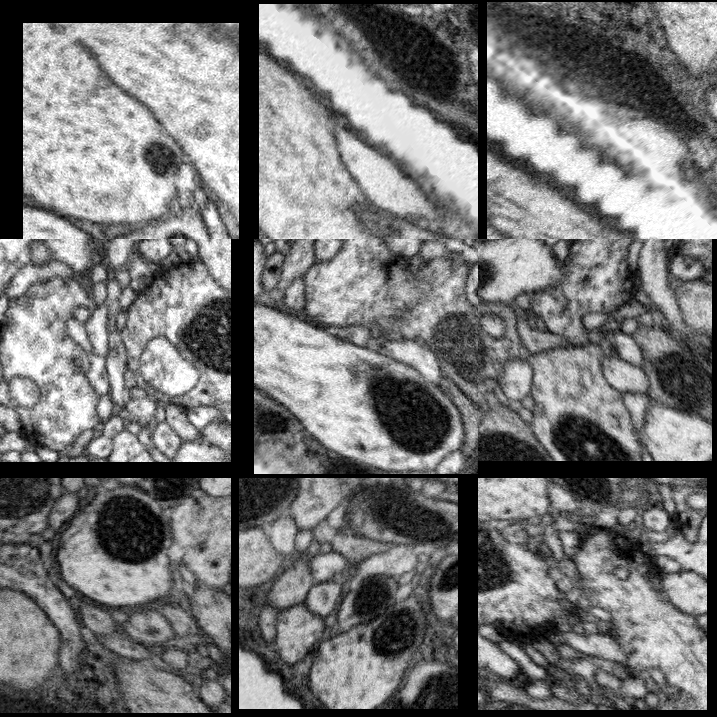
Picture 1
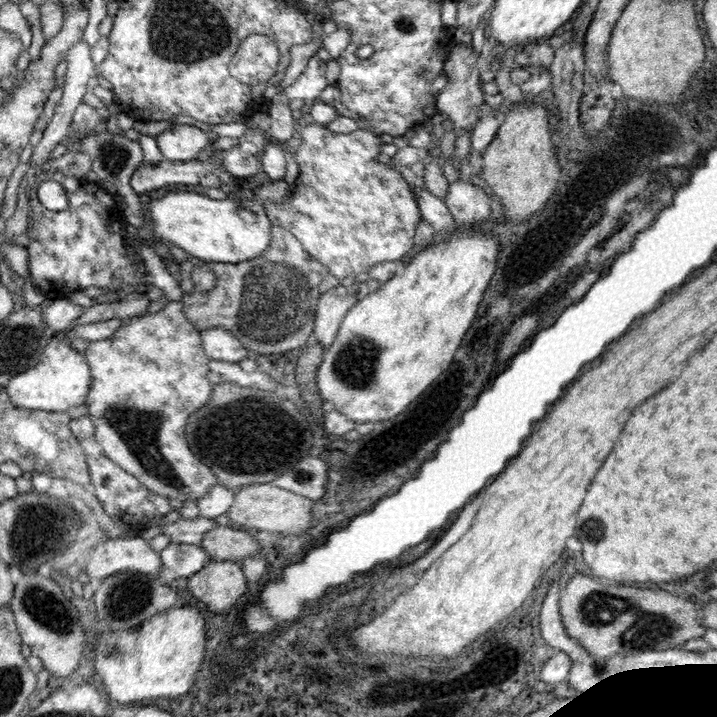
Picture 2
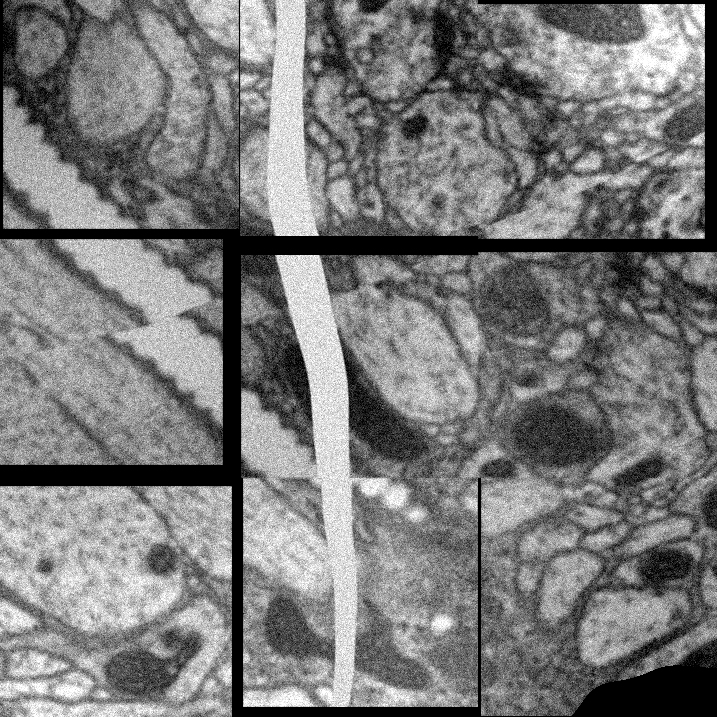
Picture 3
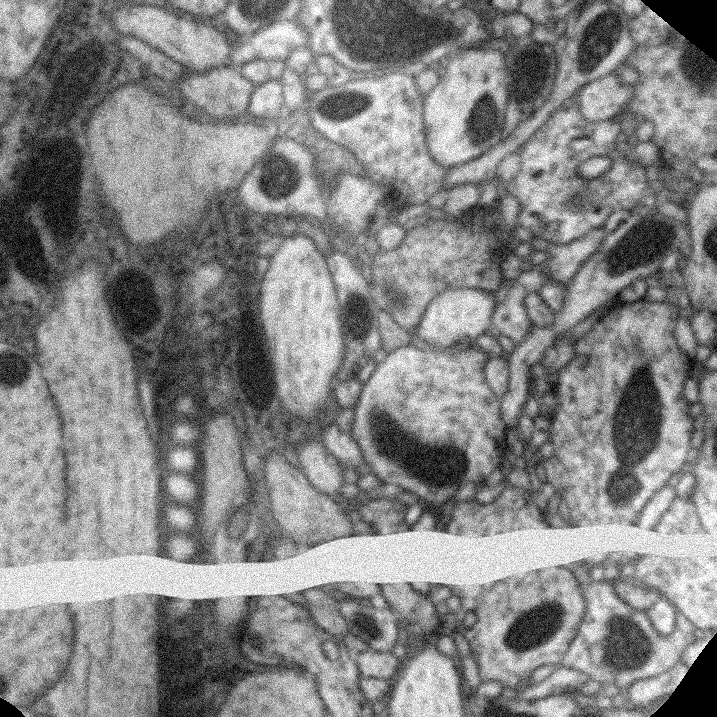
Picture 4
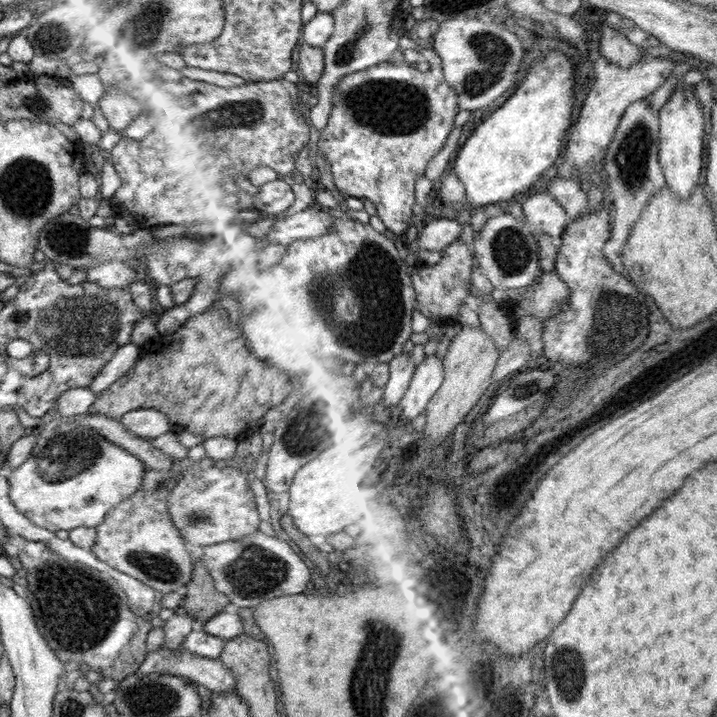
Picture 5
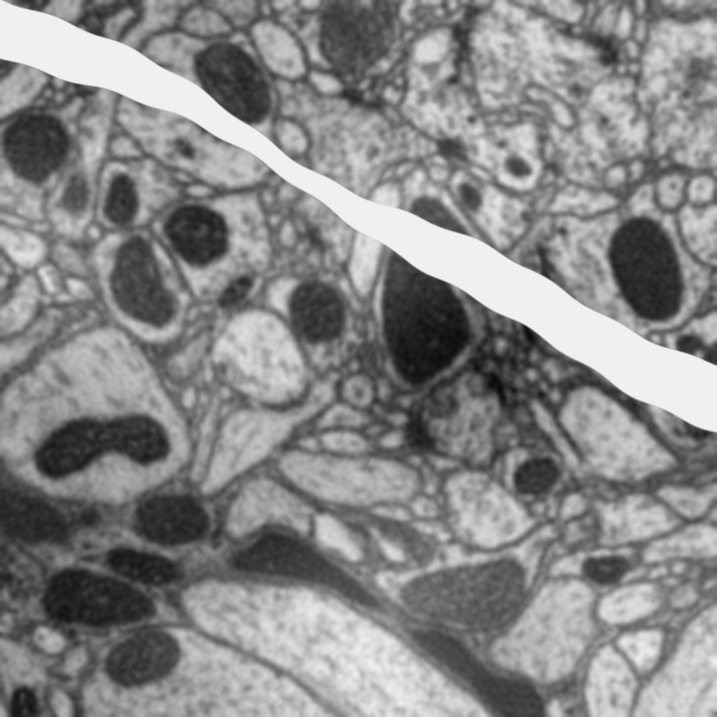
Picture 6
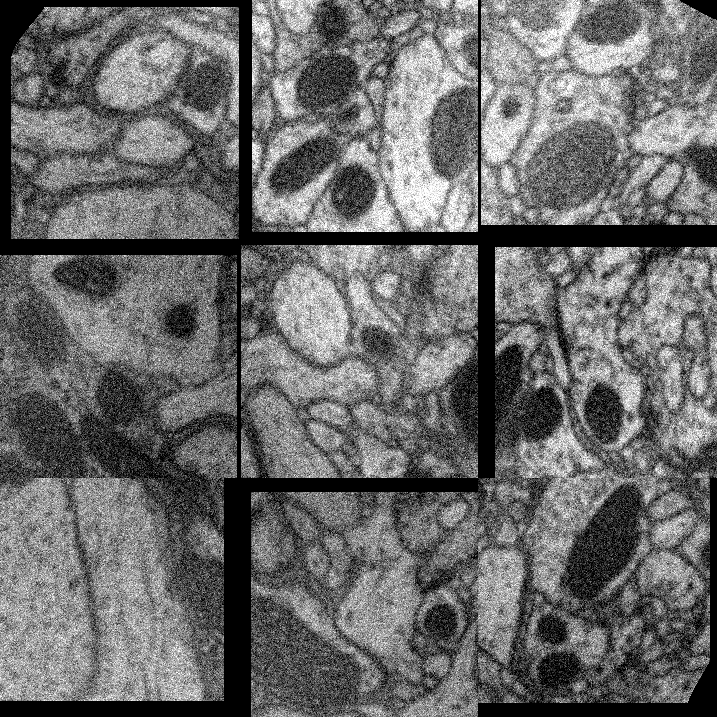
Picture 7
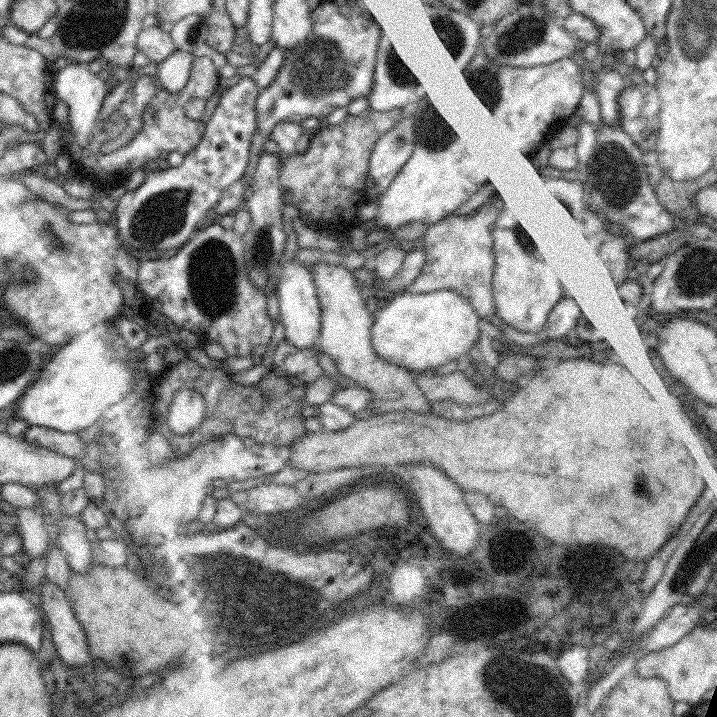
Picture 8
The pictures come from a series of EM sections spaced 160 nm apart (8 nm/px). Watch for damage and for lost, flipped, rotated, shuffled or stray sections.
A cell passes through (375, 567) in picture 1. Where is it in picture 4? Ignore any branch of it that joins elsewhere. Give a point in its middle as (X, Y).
(274, 43)

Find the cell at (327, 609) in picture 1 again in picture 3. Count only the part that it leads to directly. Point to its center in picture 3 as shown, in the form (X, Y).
(607, 537)

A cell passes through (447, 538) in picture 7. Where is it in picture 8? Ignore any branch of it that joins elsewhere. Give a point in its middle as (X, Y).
(271, 411)

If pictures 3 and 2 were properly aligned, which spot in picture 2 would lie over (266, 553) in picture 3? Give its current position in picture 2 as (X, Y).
(509, 566)

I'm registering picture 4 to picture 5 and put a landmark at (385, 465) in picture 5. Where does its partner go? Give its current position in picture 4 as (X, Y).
(267, 354)

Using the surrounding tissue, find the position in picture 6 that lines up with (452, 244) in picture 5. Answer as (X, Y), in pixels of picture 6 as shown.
(528, 414)

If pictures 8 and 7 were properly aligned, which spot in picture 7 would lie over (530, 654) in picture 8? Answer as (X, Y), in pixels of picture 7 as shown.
(16, 454)

